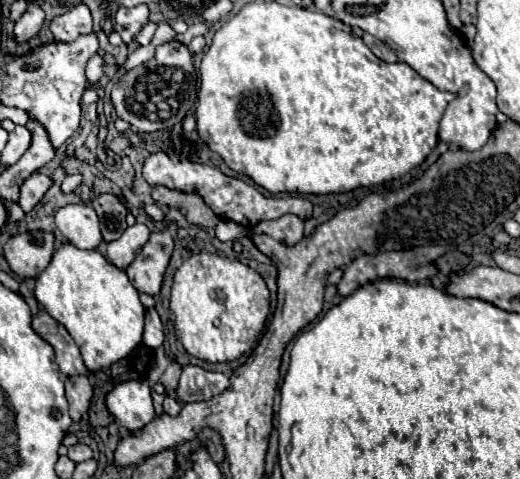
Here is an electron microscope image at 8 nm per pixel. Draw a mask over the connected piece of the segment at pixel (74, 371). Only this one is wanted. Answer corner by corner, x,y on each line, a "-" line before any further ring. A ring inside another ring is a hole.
43,307
37,315
33,315
33,329
43,341
47,341
55,349
55,361
63,375
69,377
87,373
77,343
61,323
57,323
47,311
43,311

